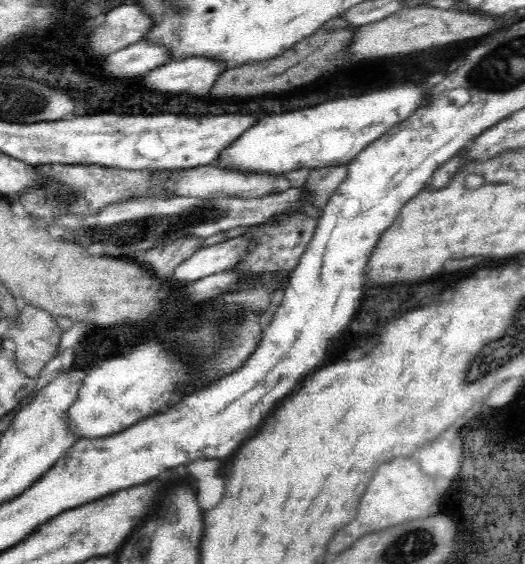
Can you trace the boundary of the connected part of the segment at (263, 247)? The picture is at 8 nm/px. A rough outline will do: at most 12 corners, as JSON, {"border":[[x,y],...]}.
{"border":[[292,215],[248,237],[234,271],[290,273],[316,218]]}

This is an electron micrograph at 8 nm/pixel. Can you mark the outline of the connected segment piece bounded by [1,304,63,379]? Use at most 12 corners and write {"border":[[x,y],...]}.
{"border":[[26,305],[2,339],[16,366],[34,378],[63,332],[45,310]]}

